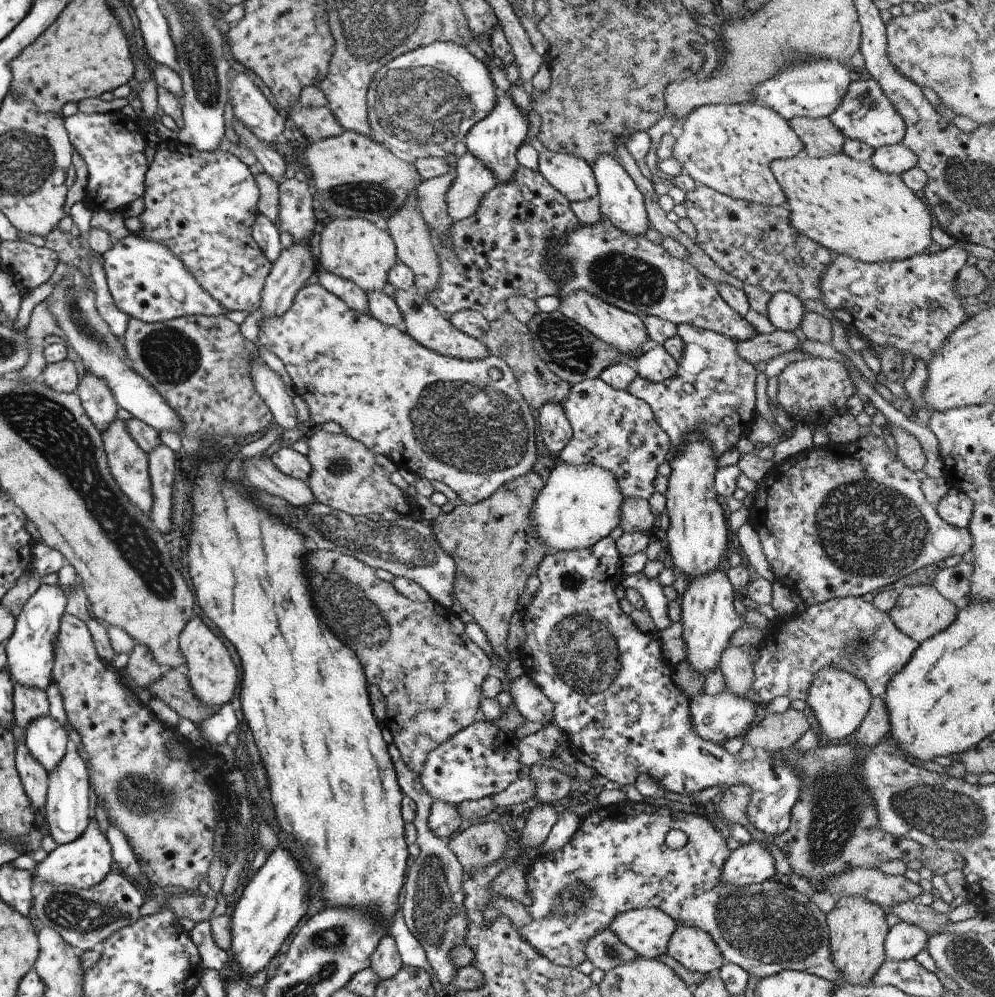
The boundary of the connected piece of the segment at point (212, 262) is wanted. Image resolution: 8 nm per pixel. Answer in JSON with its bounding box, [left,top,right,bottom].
[136,141,273,314]

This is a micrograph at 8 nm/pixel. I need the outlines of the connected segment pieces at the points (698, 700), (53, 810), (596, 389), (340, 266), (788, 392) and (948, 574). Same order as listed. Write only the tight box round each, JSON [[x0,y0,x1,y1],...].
[[690,690,765,745],[46,747,90,845],[559,377,672,500],[319,218,398,292],[777,357,856,426],[934,561,974,609]]

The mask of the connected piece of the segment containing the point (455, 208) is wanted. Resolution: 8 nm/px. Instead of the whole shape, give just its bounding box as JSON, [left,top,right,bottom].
[447,152,496,221]

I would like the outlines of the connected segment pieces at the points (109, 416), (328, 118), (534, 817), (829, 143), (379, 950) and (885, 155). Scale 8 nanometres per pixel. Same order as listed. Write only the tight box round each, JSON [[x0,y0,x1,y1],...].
[[76,370,118,432],[288,104,344,142],[518,804,559,848],[789,117,845,158],[369,935,403,981],[868,143,918,175]]

